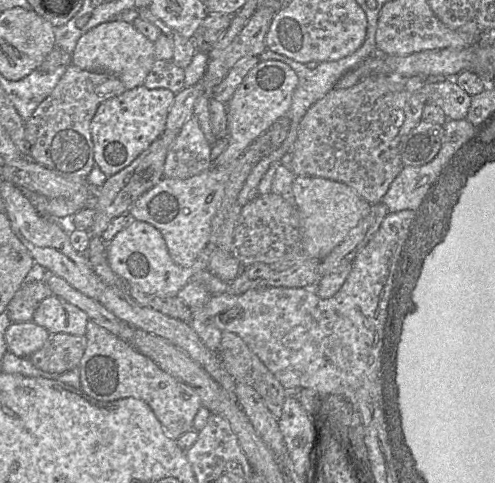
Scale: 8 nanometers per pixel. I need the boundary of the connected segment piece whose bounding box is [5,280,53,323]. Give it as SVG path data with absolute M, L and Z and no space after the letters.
M45 280L22 284L5 312L11 323L32 321L39 304L51 295L52 290Z

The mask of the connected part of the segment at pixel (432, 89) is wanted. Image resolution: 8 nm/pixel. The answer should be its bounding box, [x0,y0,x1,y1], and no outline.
[424,81,471,119]

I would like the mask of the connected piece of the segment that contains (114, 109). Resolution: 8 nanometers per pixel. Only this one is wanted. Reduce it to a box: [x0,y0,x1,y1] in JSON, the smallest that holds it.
[90,85,175,177]

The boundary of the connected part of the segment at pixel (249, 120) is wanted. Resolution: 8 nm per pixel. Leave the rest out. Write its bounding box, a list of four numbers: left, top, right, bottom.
[212,60,297,166]

